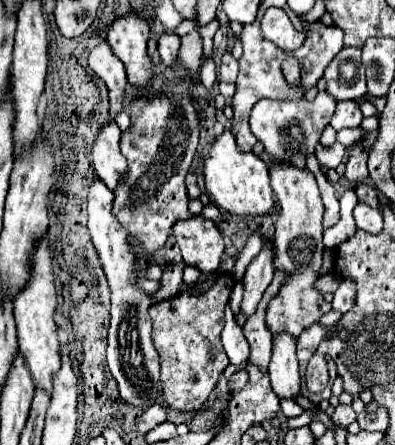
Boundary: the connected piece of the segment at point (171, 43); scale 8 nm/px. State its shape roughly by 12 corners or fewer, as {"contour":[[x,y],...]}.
{"contour":[[159,36],[157,50],[167,66],[175,68],[179,36]]}

